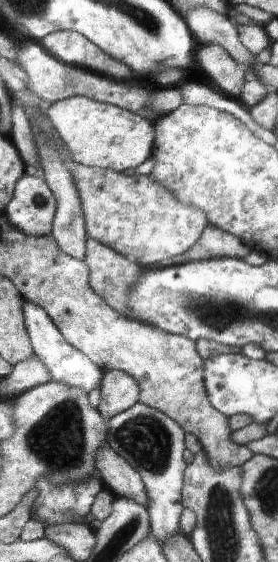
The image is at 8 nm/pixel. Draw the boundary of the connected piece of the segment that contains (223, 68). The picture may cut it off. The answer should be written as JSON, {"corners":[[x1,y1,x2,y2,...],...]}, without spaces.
{"corners":[[207,44,194,54,197,70,208,76,210,84,227,97,238,99,249,77,244,66,236,62,220,45]]}

